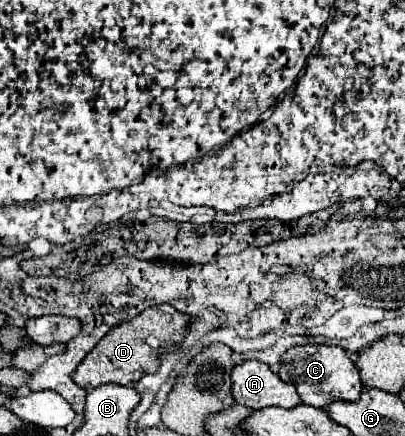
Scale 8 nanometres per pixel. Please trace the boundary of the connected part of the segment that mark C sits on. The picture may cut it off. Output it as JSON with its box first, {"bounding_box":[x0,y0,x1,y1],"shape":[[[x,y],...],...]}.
{"bounding_box":[277,345,361,409],"shape":[[[295,345],[285,351],[279,363],[277,375],[285,381],[295,385],[297,395],[305,405],[325,409],[329,401],[343,399],[343,401],[355,401],[355,397],[361,393],[361,381],[359,371],[353,365],[353,361],[345,355],[345,351],[337,345]]]}

